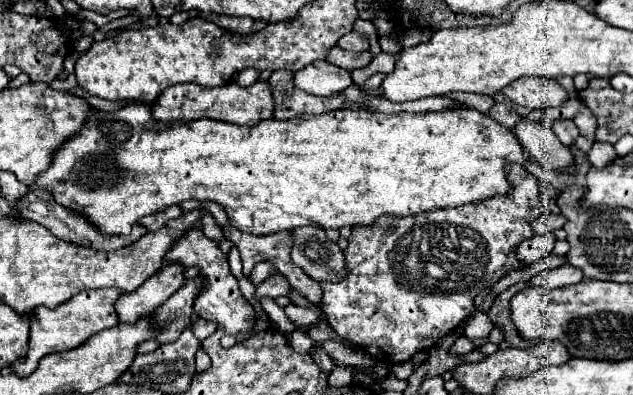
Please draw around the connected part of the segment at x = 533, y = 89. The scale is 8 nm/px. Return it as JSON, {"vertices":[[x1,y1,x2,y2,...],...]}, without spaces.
{"vertices":[[517,78,507,88,503,88,503,96,527,110,535,110,565,104,569,92,557,80]]}

